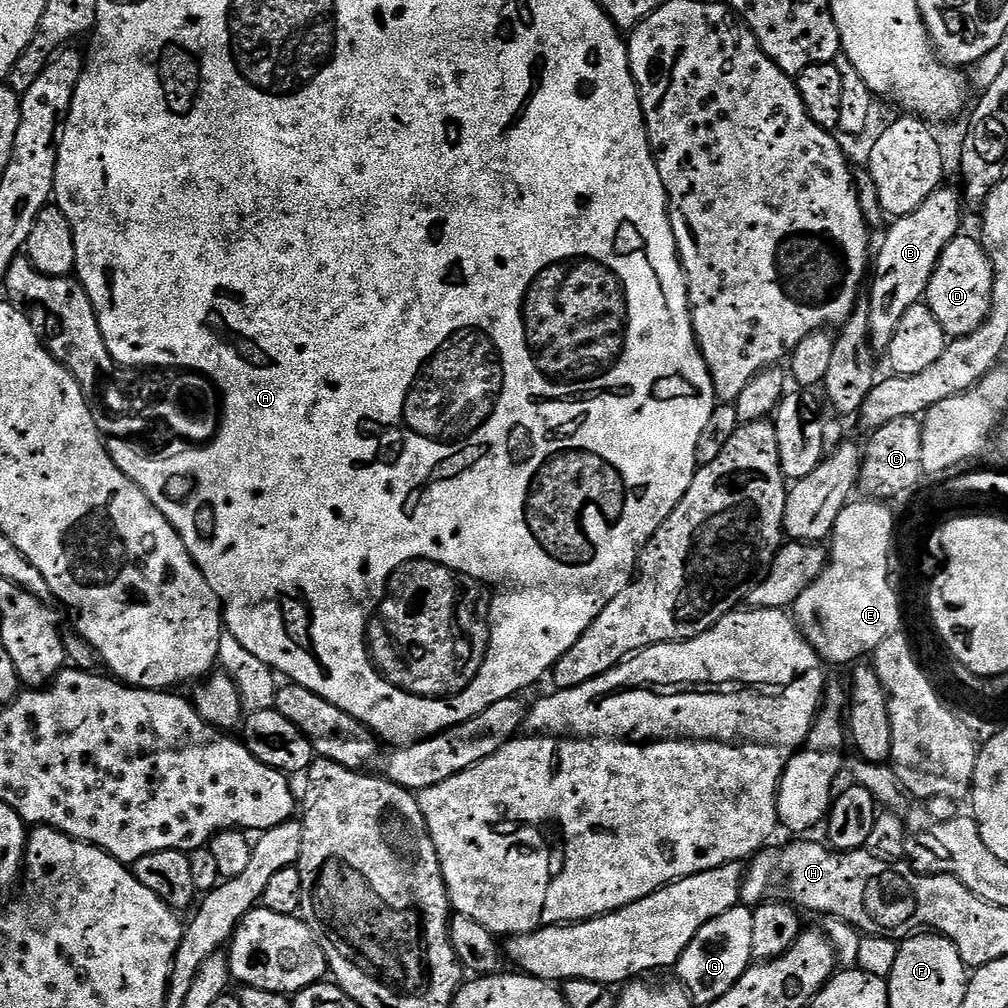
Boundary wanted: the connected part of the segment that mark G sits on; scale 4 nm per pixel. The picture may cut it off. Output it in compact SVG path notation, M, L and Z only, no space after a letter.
M736 905L698 930L694 941L683 951L676 964L677 979L692 997L693 1003L710 1006L733 988L752 962L751 931L753 930L753 909L749 905Z

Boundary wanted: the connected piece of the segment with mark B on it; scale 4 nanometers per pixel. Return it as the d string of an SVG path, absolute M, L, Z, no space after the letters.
M940 187L922 206L918 206L918 210L895 217L891 221L892 229L890 224L883 233L880 253L874 256L874 272L880 277L866 294L870 306L870 338L873 348L877 350L888 349L890 342L894 342L894 334L898 334L898 325L902 323L906 310L927 297L930 278L942 258L942 250L946 250L954 237L961 235L960 223L964 220L965 205L961 193L948 187Z

